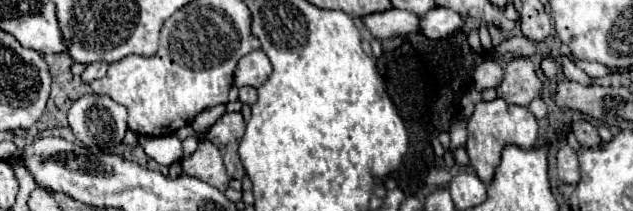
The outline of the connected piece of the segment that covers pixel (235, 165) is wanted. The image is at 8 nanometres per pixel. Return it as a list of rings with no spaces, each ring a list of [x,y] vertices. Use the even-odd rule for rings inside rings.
[[[225,113],[209,129],[209,141],[213,141],[213,145],[217,145],[217,149],[221,151],[231,179],[245,177],[245,167],[243,167],[241,159],[237,157],[237,147],[241,143],[243,133],[245,133],[245,121],[243,121],[241,113]]]

